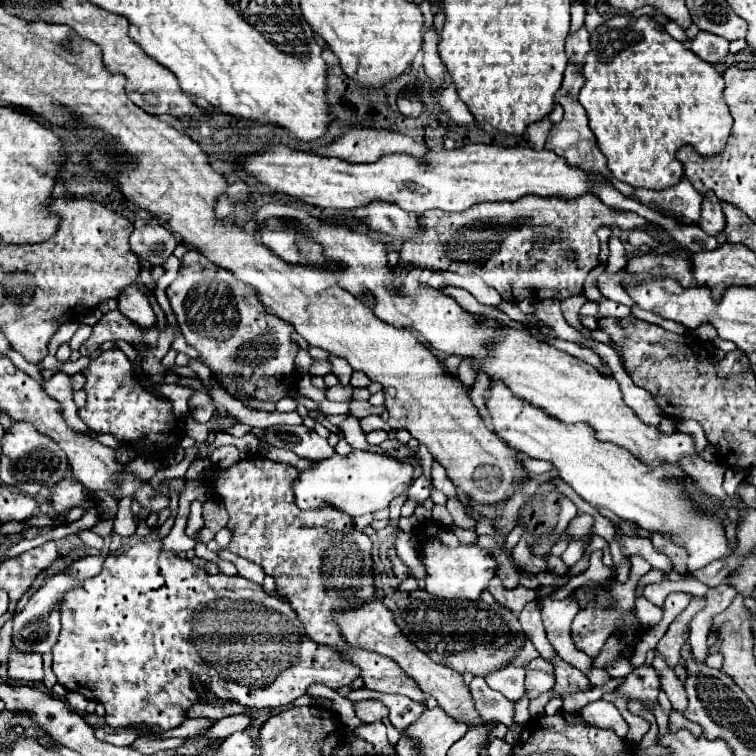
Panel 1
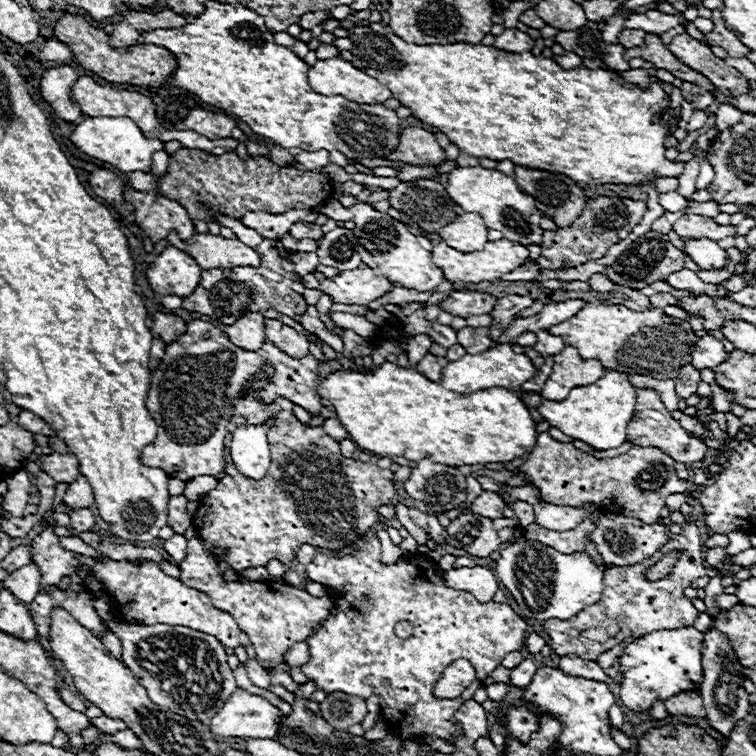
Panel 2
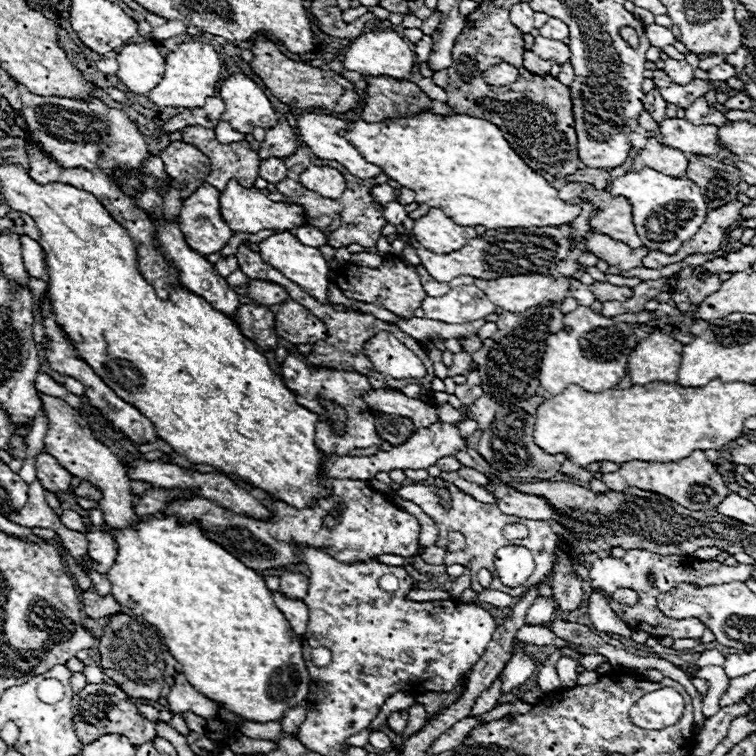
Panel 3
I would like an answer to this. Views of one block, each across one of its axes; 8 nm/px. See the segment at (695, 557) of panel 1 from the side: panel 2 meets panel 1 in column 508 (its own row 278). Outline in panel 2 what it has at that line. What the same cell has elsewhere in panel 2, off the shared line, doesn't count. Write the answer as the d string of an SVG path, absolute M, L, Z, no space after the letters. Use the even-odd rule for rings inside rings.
M333 198L318 205L315 210L335 221L345 222L353 219L356 222L354 236L364 240L360 242L364 250L358 250L362 256L362 262L370 266L372 270L378 270L378 274L386 274L394 284L400 284L404 288L414 288L418 292L432 292L436 286L444 282L442 268L438 268L432 262L432 240L410 234L410 230L400 220L394 220L388 214L376 212L372 206L362 202L358 202L352 208L344 208L338 200Z

